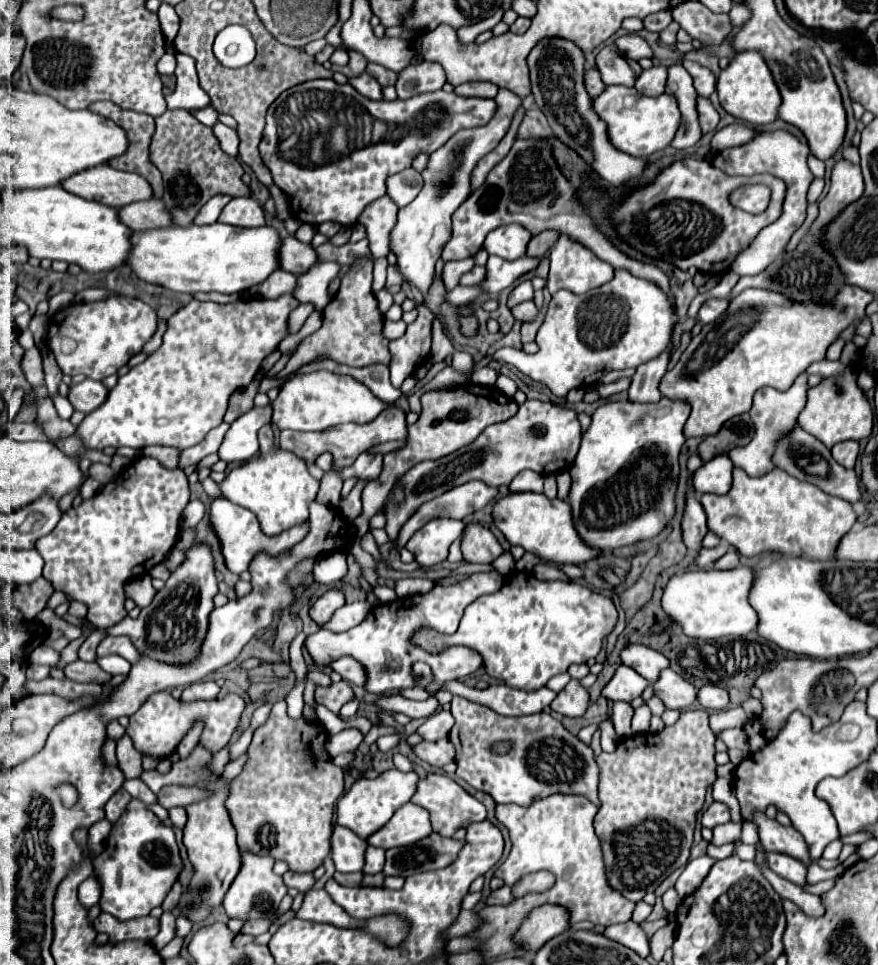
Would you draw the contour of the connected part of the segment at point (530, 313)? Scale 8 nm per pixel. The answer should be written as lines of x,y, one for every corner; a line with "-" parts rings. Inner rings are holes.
526,301
526,303
520,303
518,307
512,307
512,313
514,313
514,317
520,319
520,321
532,321
532,319
536,317
538,309
534,307
532,301

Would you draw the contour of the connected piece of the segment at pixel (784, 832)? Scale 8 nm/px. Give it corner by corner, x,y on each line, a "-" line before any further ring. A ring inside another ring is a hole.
760,811
752,813
752,823
756,825
760,843
768,853
786,853
800,859
804,865
810,865
808,847
794,827
778,825
776,819
770,819
766,813

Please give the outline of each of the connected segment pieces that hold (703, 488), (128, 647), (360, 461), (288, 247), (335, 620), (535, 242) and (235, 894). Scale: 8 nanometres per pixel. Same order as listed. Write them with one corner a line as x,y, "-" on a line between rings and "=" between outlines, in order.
716,455
716,459
702,463
702,467
694,473
694,489
698,493
728,493
732,485
732,469
734,465
728,455
=
120,635
120,637
104,637
102,643
98,645
96,649
98,657
104,657
104,655
120,655
124,659
128,659
130,663
136,663
138,661
138,651
134,649
132,641
126,637
126,635
=
362,453
352,467
342,469
342,479
358,477
360,481
362,479
372,479
374,481
374,479
380,477
380,471
382,471
382,455
=
296,237
282,239
278,265
284,271
290,271
294,275
300,275
300,273
308,271
314,263
316,263
316,253
314,253
314,249
310,245
300,243
=
364,599
364,603
362,603
362,601
346,603
344,607
340,607
340,609
332,615
332,619
324,625
324,629
336,631
336,633
346,631
346,629
358,625
358,623
370,613
370,609
372,609
372,603
366,601
366,599
=
542,231
540,235
534,235
528,243
528,257
538,257
542,259
546,255
546,251
552,247
552,243
558,239
558,235
554,231
=
240,851
240,855
242,855
242,867
240,867
234,883
230,885
222,906
226,909
228,917
238,917
242,921
270,917
278,909
282,897
286,895
286,885
284,885
282,877
272,871
274,859
270,859
268,855
254,855
250,851

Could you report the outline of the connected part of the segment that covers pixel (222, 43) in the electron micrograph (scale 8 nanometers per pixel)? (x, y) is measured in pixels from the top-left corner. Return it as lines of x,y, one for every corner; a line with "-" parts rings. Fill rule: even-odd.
228,25
214,41
214,55
226,67
248,65
256,55
256,45
250,31
242,25

